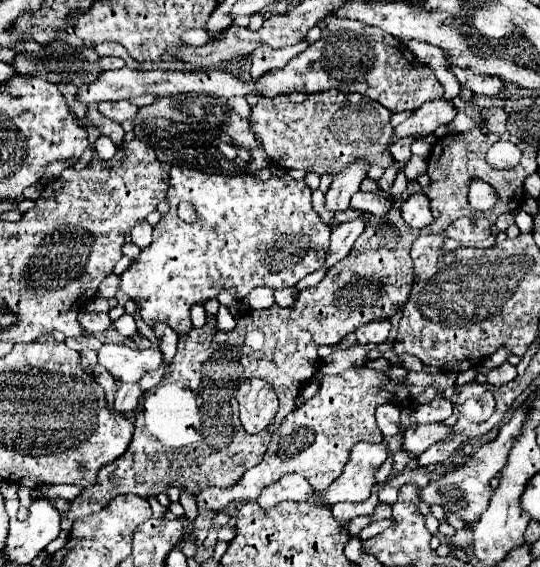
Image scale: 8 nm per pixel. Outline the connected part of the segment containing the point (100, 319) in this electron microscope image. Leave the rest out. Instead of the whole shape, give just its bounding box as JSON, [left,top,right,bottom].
[78,312,112,334]

